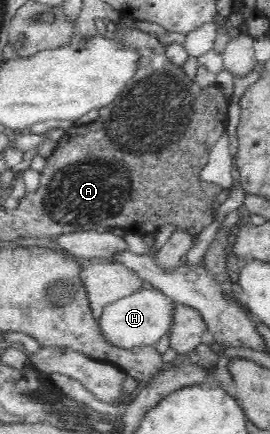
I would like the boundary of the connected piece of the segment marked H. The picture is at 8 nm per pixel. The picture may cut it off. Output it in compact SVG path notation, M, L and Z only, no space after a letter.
M141 286L133 293L108 303L102 311L98 324L105 338L119 347L155 346L171 328L175 317L175 305L176 301L167 294Z

